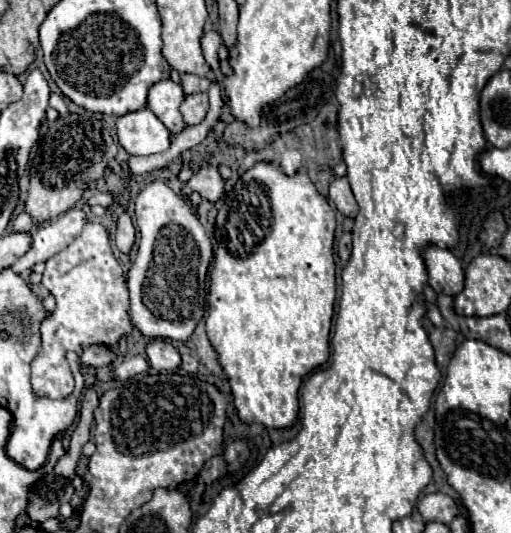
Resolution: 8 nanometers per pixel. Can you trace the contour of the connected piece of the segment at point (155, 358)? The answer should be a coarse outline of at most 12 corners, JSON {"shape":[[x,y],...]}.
{"shape":[[154,339],[146,345],[146,357],[156,371],[174,371],[180,353]]}

